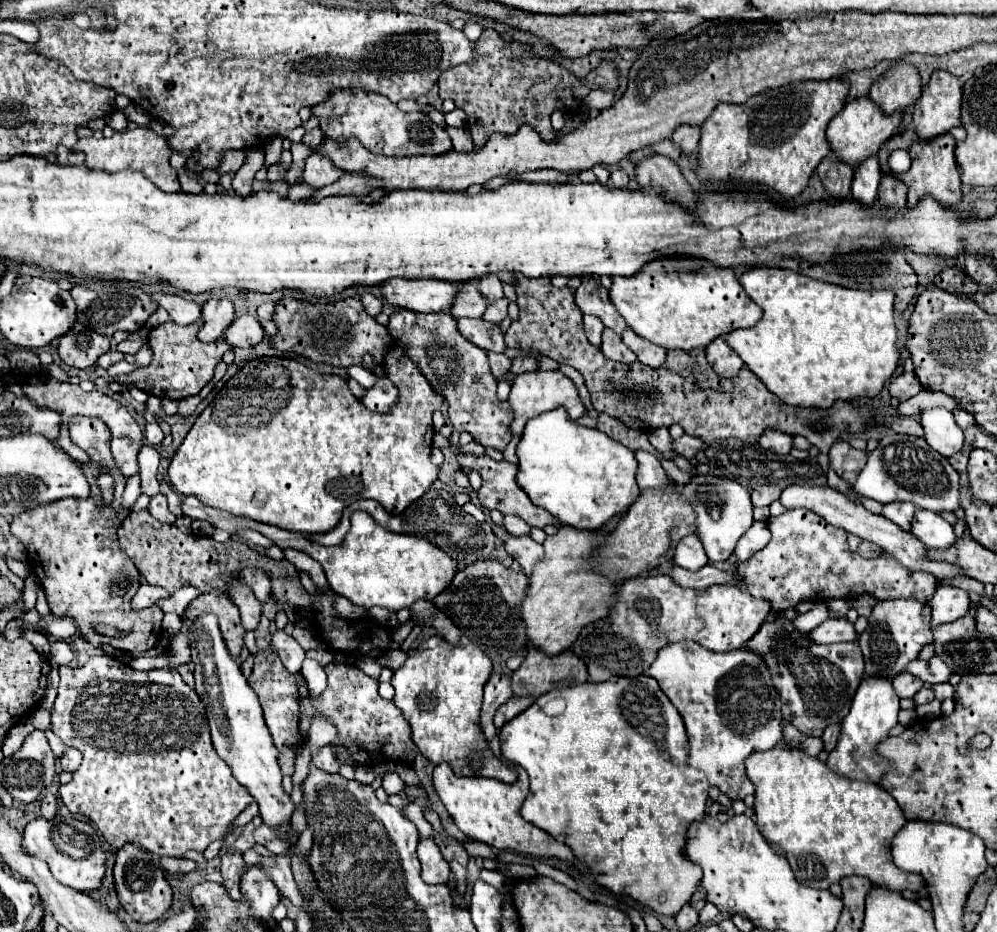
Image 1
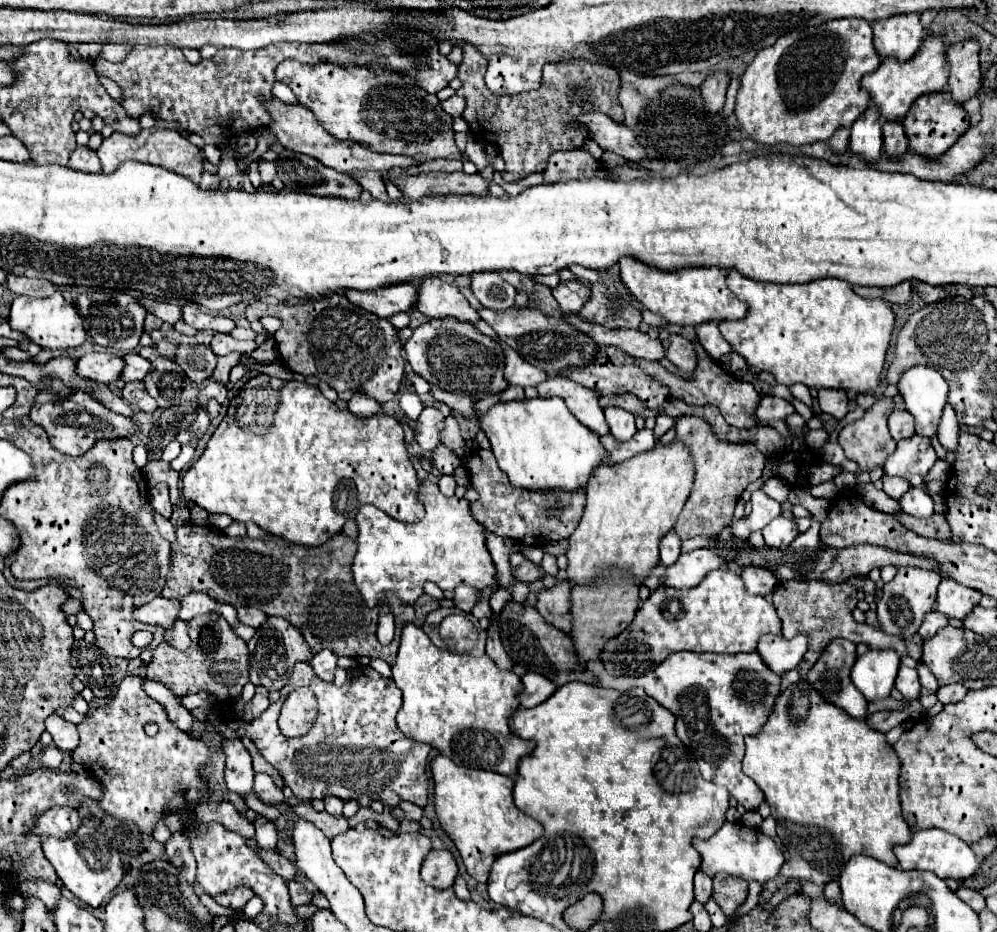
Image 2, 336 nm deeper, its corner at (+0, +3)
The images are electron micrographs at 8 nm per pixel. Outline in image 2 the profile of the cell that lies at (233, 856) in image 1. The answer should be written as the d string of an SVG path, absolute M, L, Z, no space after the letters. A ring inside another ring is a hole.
M237 886L221 896L217 896L215 900L221 904L221 906L227 906L227 908L233 908L233 910L243 910L243 906L251 900L253 896L253 890L245 888L245 886Z

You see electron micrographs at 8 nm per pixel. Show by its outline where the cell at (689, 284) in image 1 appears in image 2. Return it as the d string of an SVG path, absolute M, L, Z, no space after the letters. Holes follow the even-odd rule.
M621 258L621 280L627 290L653 314L669 324L699 326L705 322L739 320L747 314L749 306L739 300L725 284L725 272L719 268L685 268L683 272L659 272L641 264L639 260Z

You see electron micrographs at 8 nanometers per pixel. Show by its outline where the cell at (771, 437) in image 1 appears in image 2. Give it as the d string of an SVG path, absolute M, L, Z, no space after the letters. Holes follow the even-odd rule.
M763 396L759 406L757 406L757 418L765 424L773 422L773 420L785 420L789 414L793 414L795 408L793 404L789 404L787 400L783 398L777 398L777 396Z

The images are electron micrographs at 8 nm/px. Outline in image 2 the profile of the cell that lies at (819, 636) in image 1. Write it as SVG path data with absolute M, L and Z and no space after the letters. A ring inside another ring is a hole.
M805 632L793 636L793 640L785 640L783 636L765 634L759 640L757 652L767 662L767 666L781 676L783 672L791 670L803 660L807 646L809 646L809 636Z

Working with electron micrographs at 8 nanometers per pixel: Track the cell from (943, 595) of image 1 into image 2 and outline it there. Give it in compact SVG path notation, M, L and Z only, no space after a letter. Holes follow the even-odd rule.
M943 578L937 592L937 610L953 618L965 618L969 612L973 612L979 600L981 592L965 588L963 584L953 582L953 578Z

